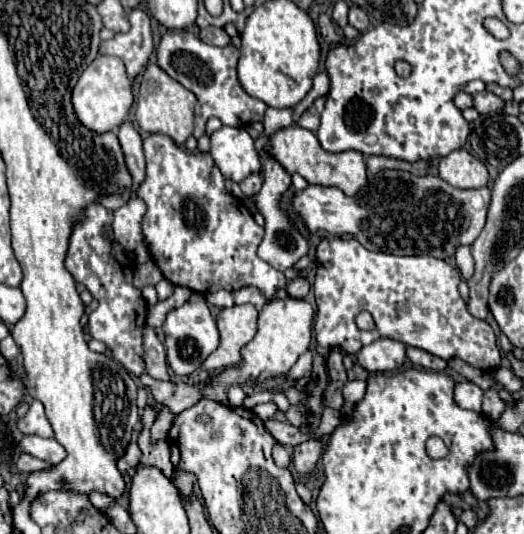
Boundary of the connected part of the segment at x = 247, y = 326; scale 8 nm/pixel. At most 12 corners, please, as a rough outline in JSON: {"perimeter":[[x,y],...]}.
{"perimeter":[[234,305],[216,317],[218,349],[204,371],[240,365],[242,347],[256,335],[254,305]]}

